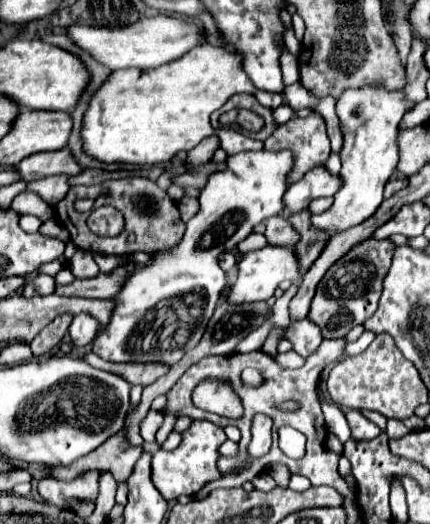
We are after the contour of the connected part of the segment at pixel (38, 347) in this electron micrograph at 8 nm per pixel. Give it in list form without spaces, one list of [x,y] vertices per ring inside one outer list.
[[[61,314],[57,316],[51,324],[47,324],[31,342],[31,350],[35,356],[43,356],[47,352],[51,352],[67,334],[67,328],[71,324],[71,314]]]

